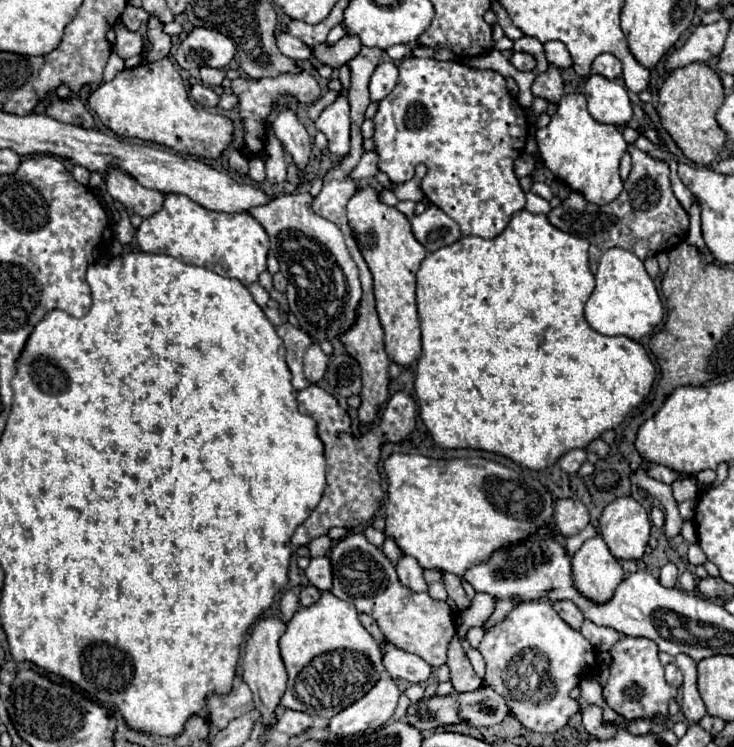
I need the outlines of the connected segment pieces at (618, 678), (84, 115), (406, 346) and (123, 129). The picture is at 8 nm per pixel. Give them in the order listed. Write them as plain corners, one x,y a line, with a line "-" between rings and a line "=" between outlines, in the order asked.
621,636
619,642
611,648
611,676
603,690
603,696
617,714
625,716
627,720
635,718
649,718
655,714
667,716
667,702
677,694
677,688
669,686
663,678
663,664
657,658
657,644
649,638
629,638
=
71,96
67,100
57,100
57,102
51,102
47,106
47,114
59,122
67,122
67,124
77,124
77,126
83,126
83,128
95,128
95,122
93,122
93,116
89,114
89,110
85,108
85,104
=
361,188
347,204
349,226
373,274
377,314
385,332
383,344
389,360
407,368
421,354
421,330
415,304
415,274
427,256
427,250
415,240
409,220
393,206
379,200
373,188
=
169,58
141,64
123,70
111,82
103,82
89,98
89,106
97,112
99,120
121,138
141,138
163,144
179,154
219,158
233,142
233,122
215,112
201,112
187,96
185,82

